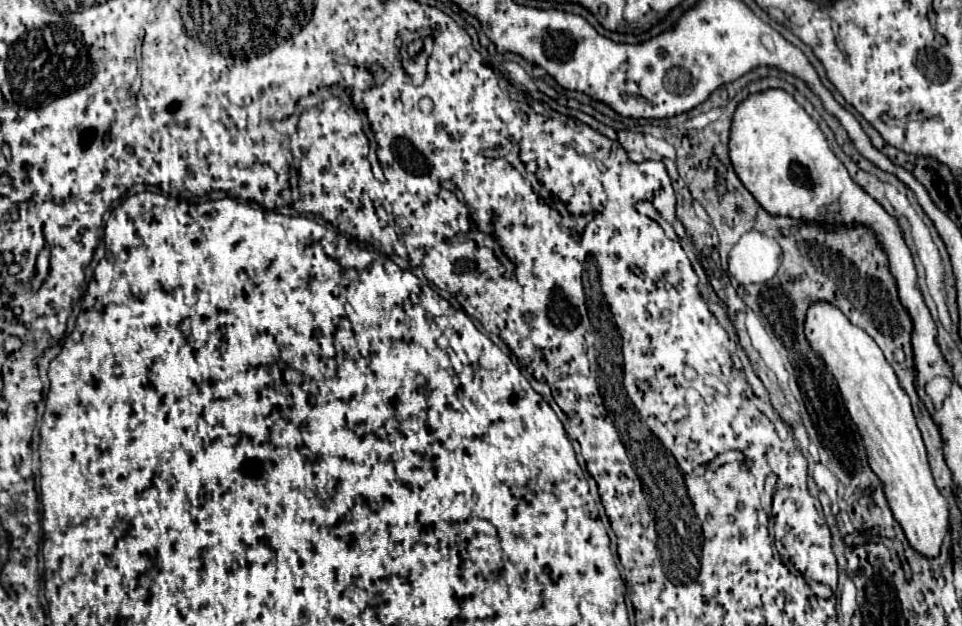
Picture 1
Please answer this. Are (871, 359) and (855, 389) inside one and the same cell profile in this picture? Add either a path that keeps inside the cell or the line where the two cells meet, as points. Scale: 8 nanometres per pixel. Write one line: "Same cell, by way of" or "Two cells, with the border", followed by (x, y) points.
Same cell, by way of (869, 376)

